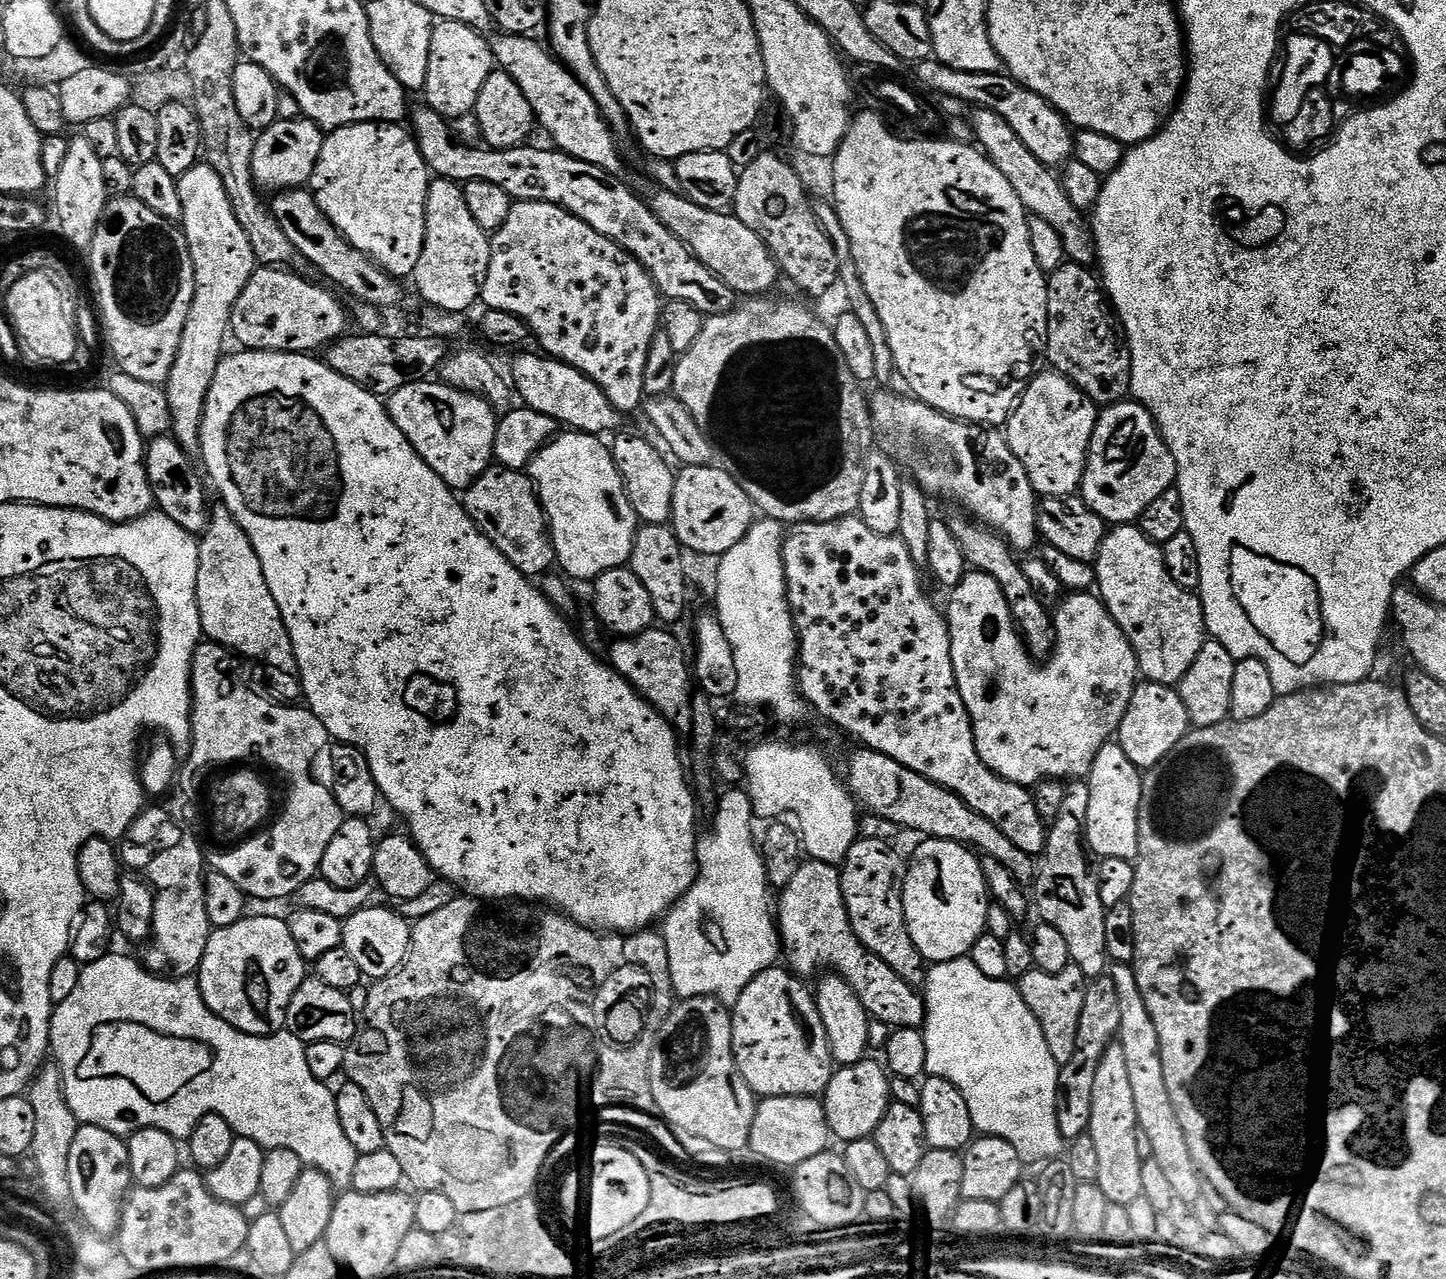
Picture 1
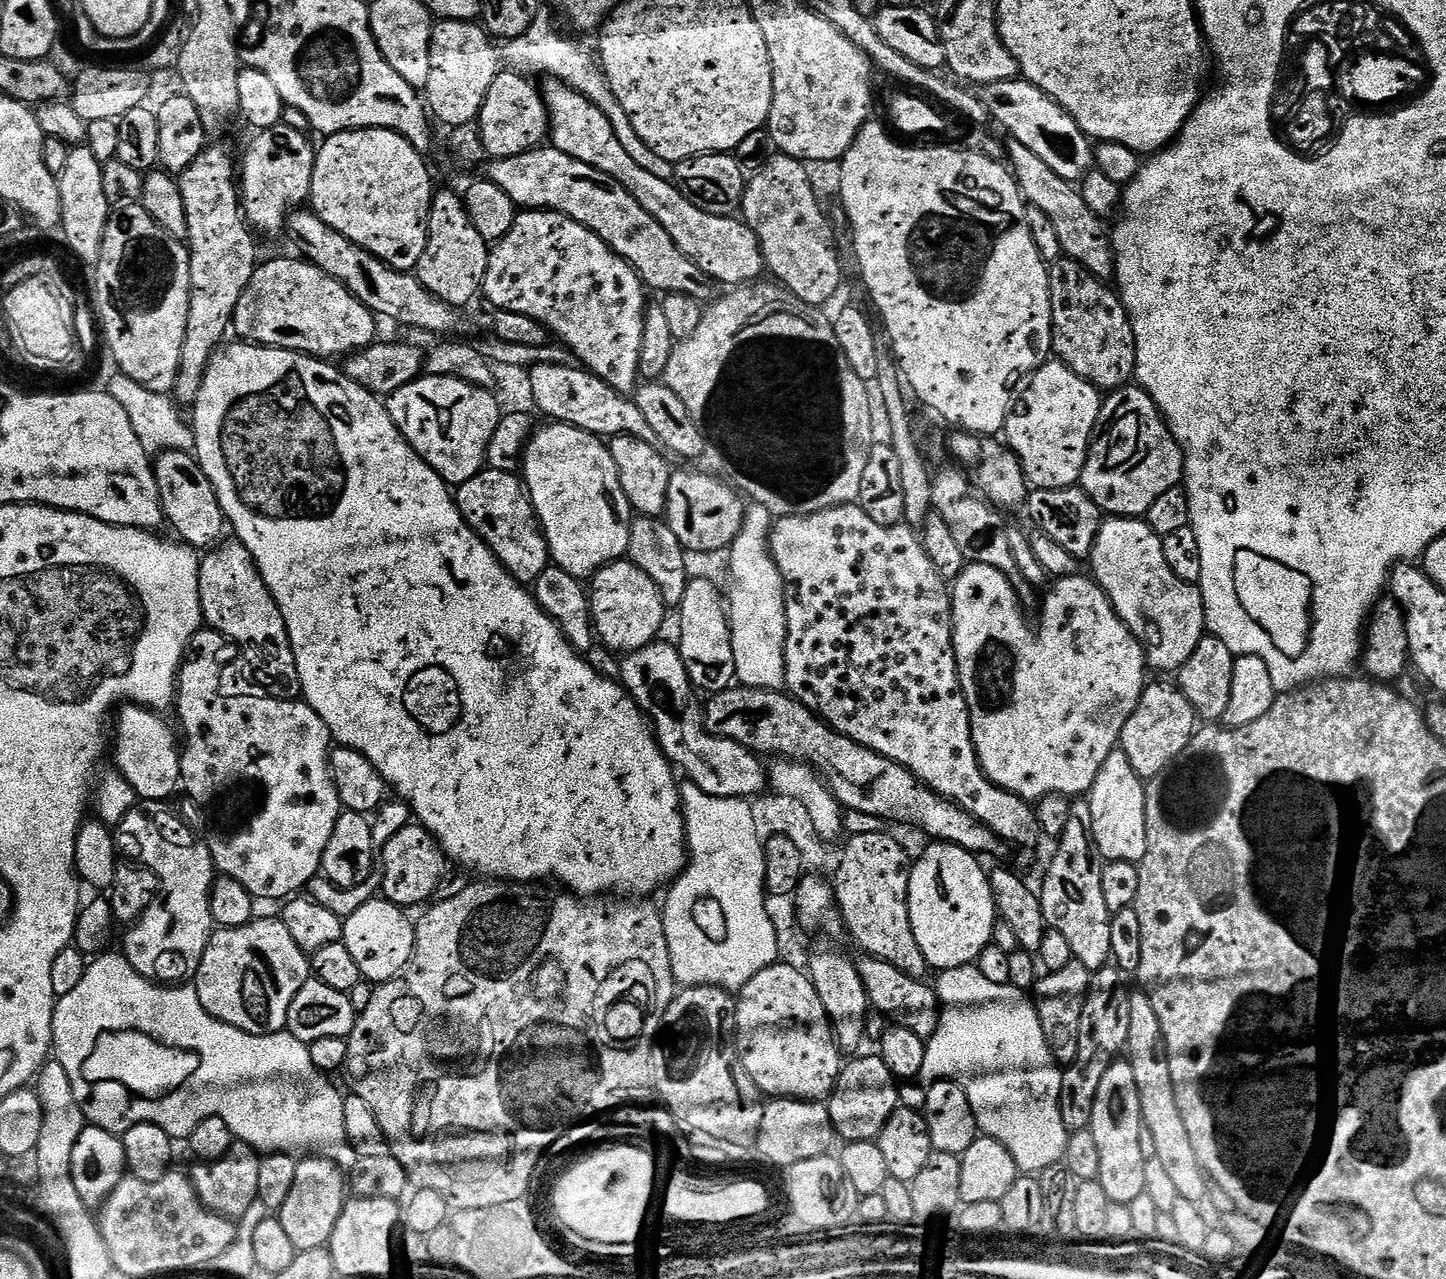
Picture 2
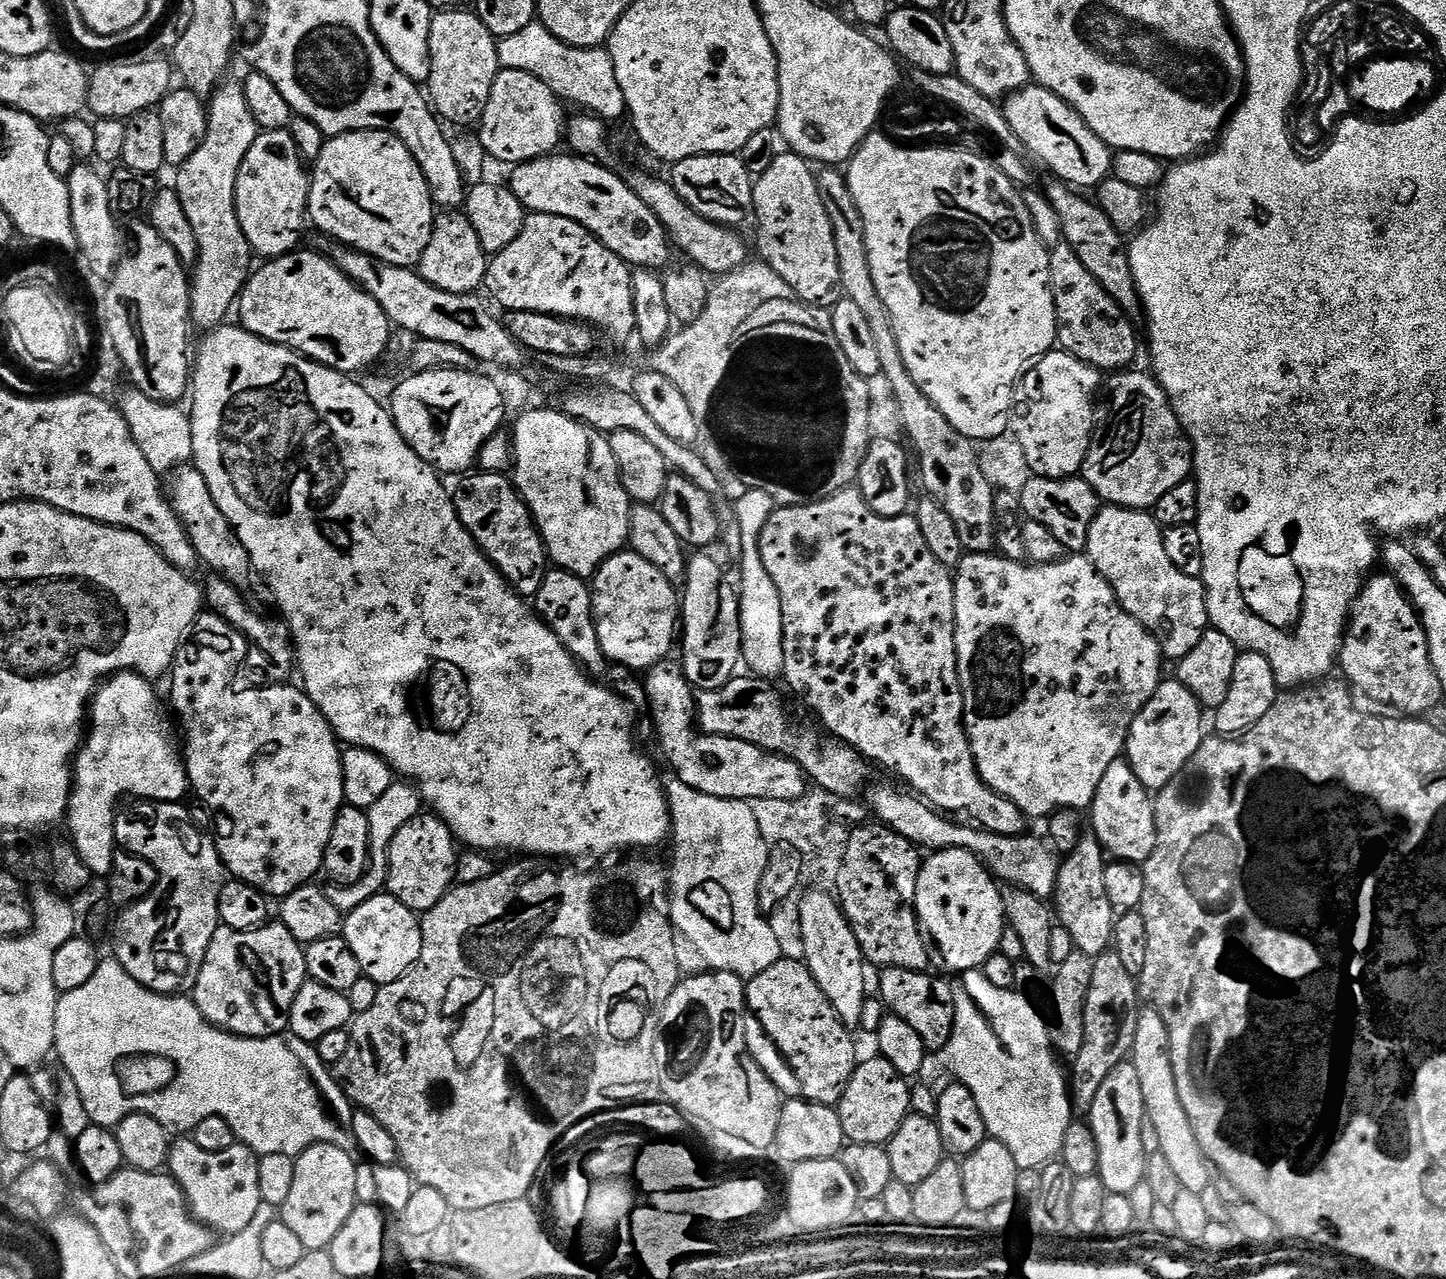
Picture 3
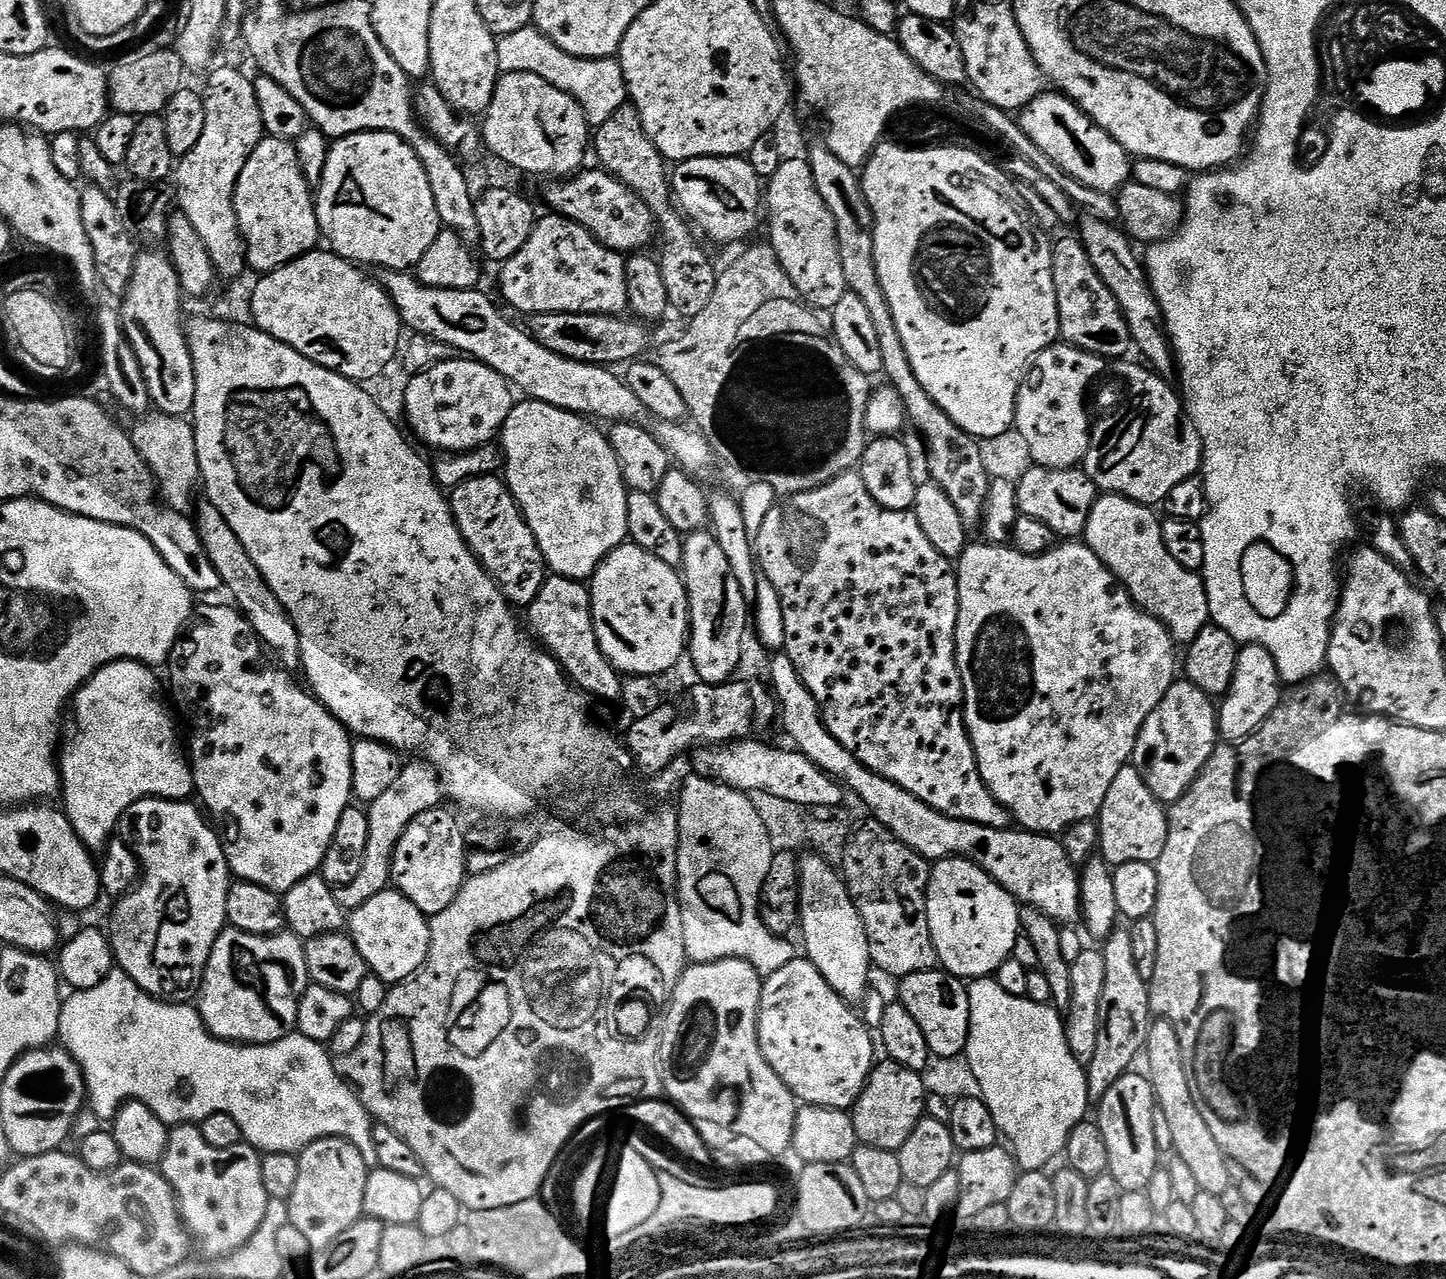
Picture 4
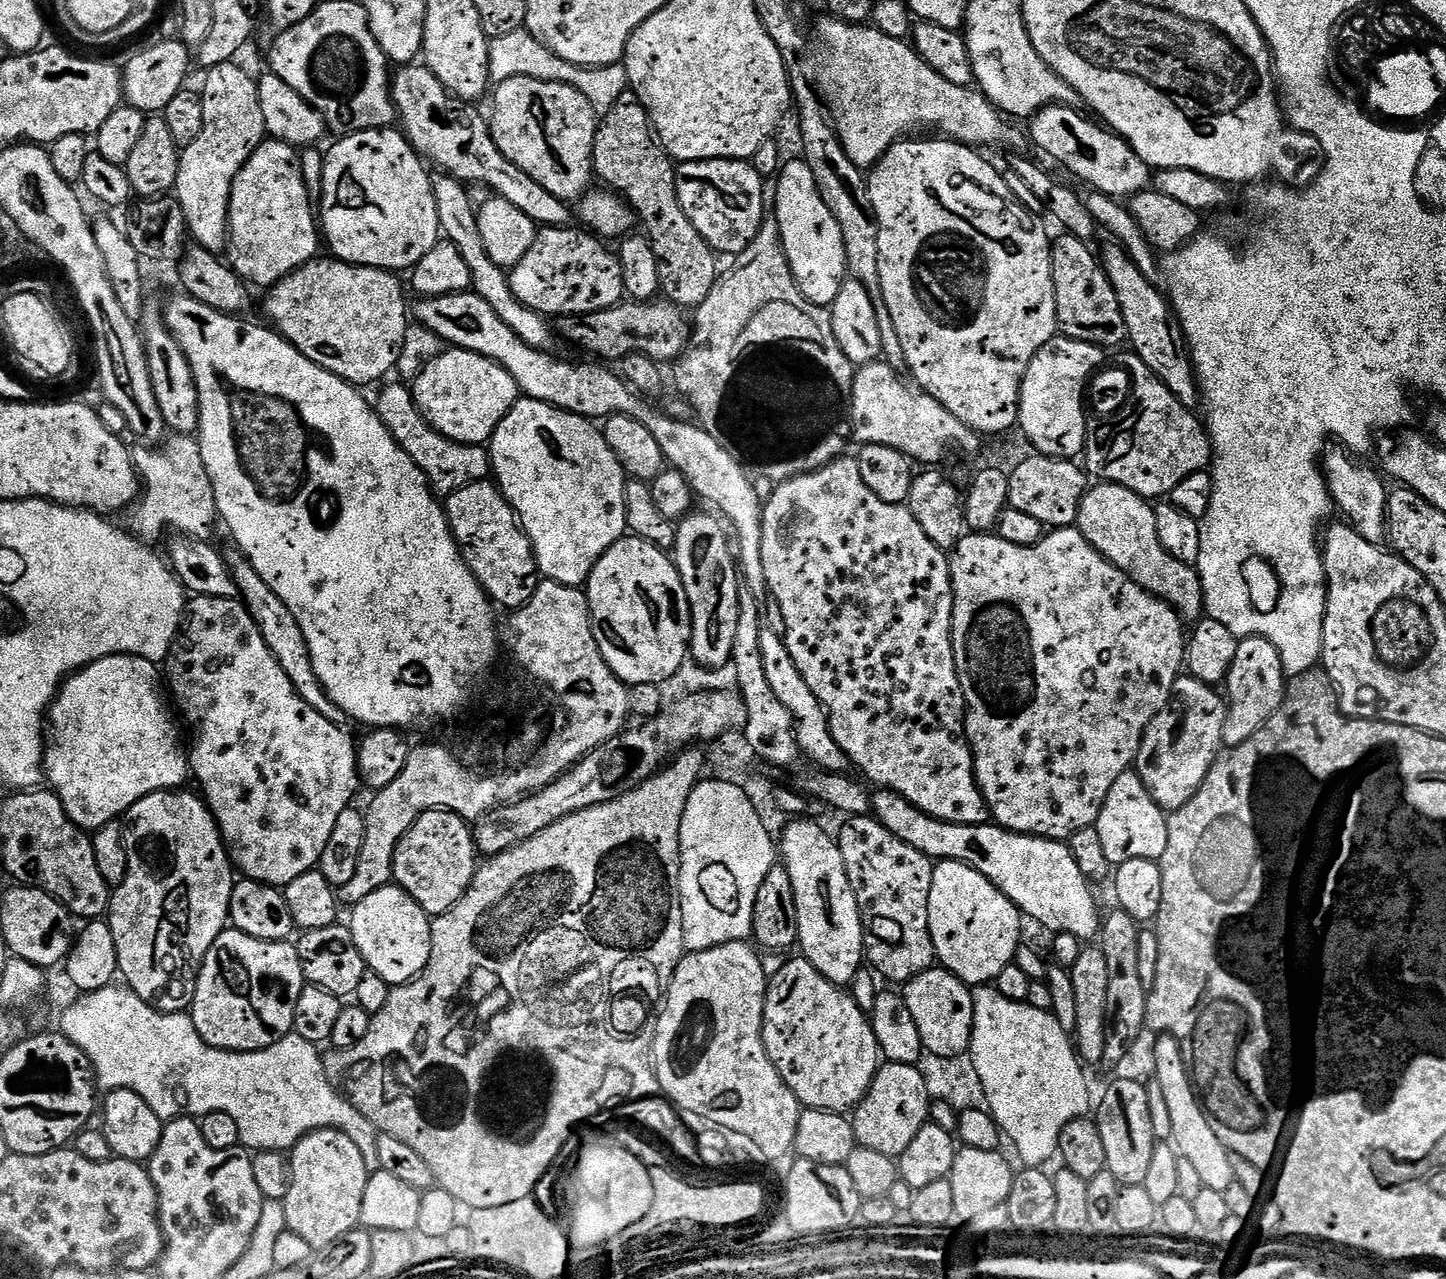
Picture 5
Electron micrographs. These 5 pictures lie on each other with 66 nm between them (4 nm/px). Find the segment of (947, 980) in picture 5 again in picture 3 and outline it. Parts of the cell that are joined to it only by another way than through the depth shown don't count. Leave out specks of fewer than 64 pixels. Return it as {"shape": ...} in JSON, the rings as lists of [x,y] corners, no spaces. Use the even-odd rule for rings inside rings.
{"shape":[[[885,968],[879,973],[880,996],[891,1015],[910,1022],[918,1038],[928,1047],[929,1053],[939,1054],[950,1042],[954,1030],[956,992],[940,976],[931,971],[915,972],[901,968]]]}

